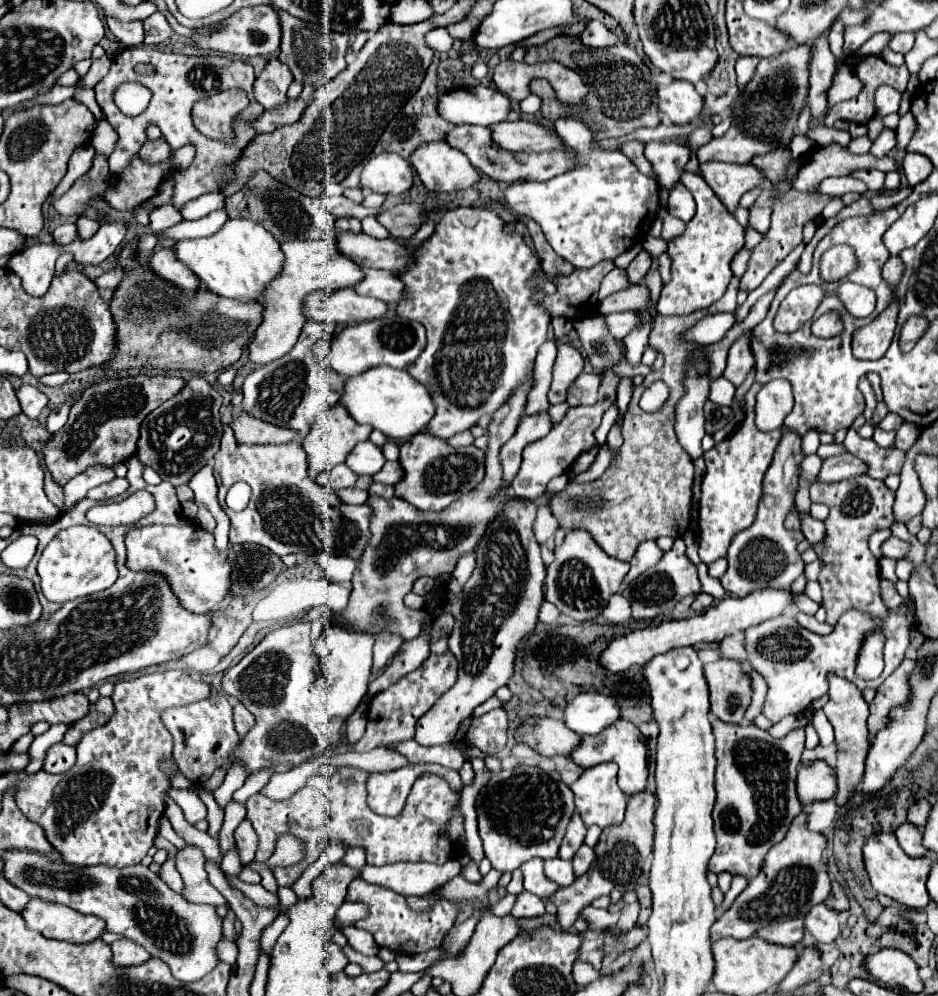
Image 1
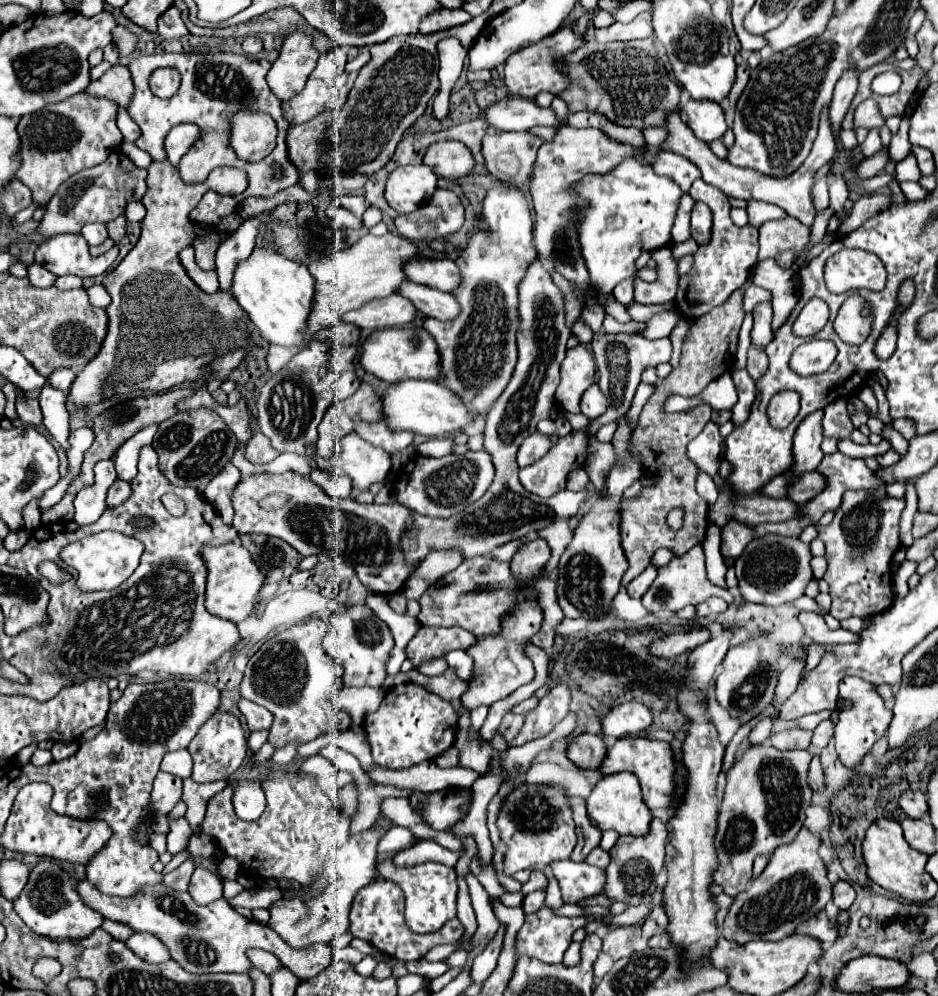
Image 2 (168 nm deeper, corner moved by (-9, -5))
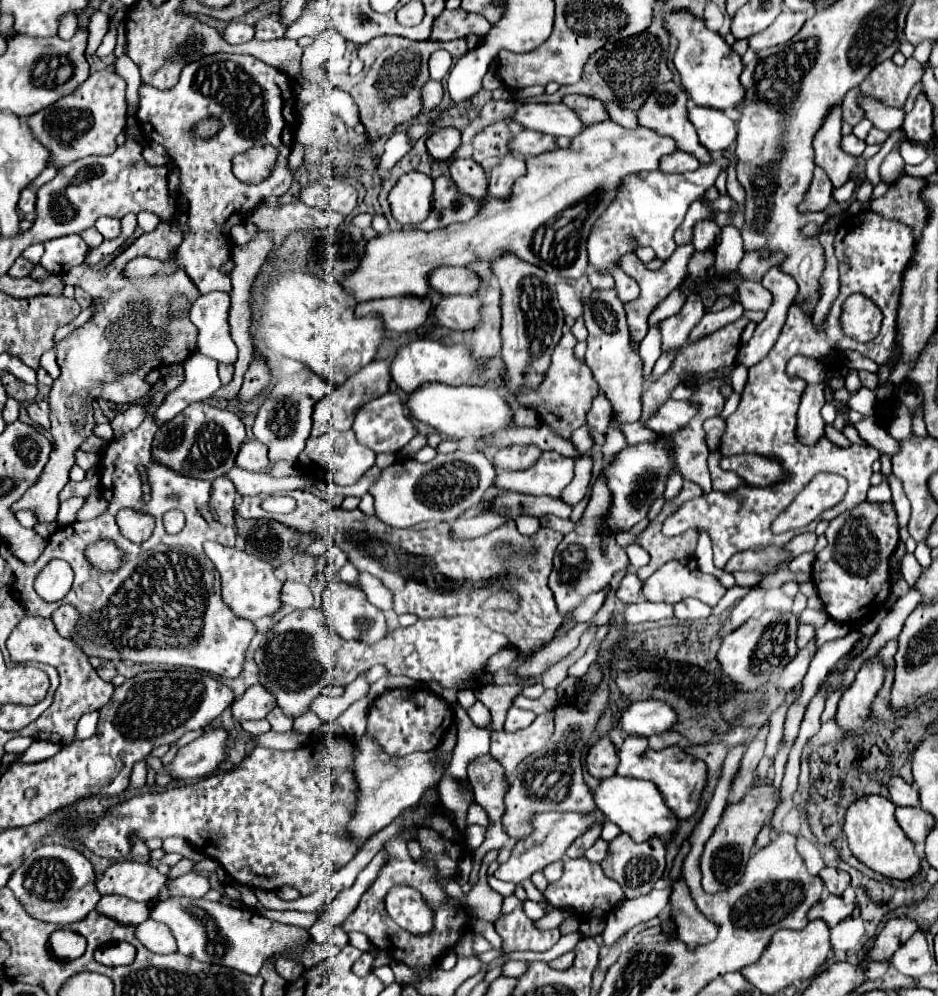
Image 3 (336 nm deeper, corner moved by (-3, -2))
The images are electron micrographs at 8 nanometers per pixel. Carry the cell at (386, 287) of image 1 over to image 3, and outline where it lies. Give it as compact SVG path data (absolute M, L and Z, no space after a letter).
M445 296L433 314L441 326L455 332L469 332L481 324L481 300L477 296Z

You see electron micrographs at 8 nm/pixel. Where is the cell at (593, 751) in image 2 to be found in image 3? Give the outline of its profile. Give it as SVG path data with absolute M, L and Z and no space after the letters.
M599 740L589 750L587 770L593 778L605 780L605 778L613 776L615 770L617 770L617 764L619 764L619 756L617 756L617 750L615 750L611 740Z

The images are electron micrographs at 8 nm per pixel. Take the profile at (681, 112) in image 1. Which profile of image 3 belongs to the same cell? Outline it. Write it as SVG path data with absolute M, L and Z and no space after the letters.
M695 106L689 110L689 120L697 128L699 142L711 152L719 154L731 148L731 144L737 138L735 122L729 120L723 112L717 112L715 108L701 108Z

